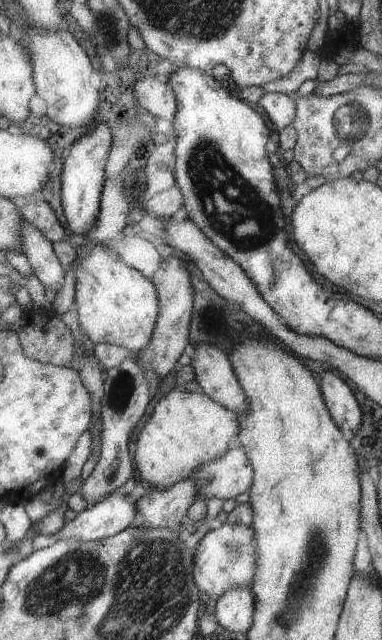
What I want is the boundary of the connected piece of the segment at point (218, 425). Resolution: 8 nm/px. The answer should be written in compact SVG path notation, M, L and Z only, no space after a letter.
M177 387L159 399L153 415L137 437L135 467L139 481L147 487L171 489L177 483L187 481L205 461L225 455L231 447L231 439L239 433L241 421L235 411L205 393L187 393L183 387Z

